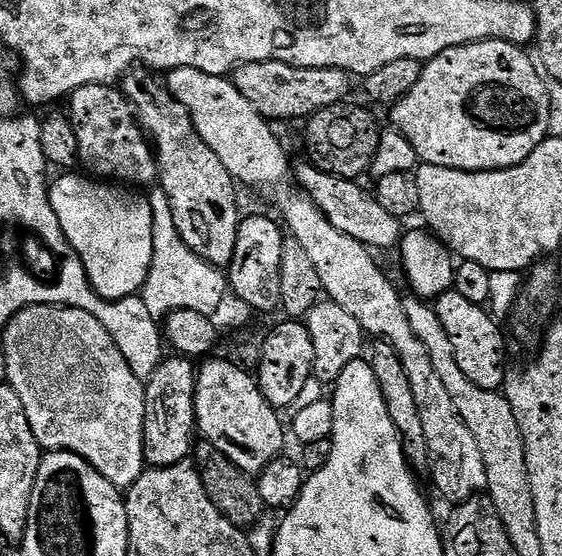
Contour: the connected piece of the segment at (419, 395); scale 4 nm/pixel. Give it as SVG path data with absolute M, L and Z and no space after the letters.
M178 68L167 71L166 85L174 100L178 100L178 104L182 104L182 108L186 108L190 114L194 128L198 128L198 136L202 136L202 140L210 144L214 156L222 160L226 172L230 172L241 187L249 186L257 190L270 205L280 209L279 217L287 233L302 244L314 263L322 279L324 294L334 304L346 308L346 312L358 320L365 335L392 346L402 362L402 368L406 368L410 388L414 391L418 417L426 431L430 479L436 485L437 492L451 504L483 495L487 491L488 481L486 464L482 464L478 443L470 428L466 428L462 416L458 416L458 408L454 408L449 390L442 385L442 379L430 360L430 352L426 352L426 344L414 336L414 328L410 328L410 320L406 320L402 296L372 259L373 251L354 240L354 236L338 232L338 228L326 220L303 189L297 183L296 186L292 183L292 166L288 163L283 144L276 139L275 132L271 130L273 127L256 111L254 104L250 104L250 100L238 92L231 77L207 74L198 68Z

